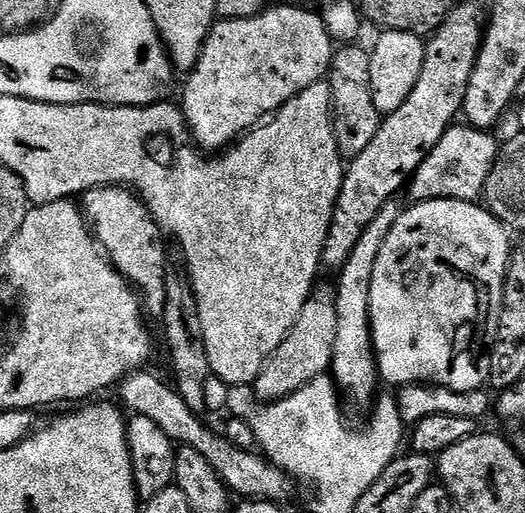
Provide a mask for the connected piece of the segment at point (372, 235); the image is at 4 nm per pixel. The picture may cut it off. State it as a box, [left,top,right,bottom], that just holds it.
[330,201,402,412]

